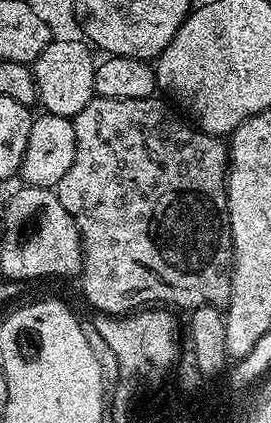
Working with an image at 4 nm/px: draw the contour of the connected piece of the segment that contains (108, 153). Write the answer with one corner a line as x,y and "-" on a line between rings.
96,96
91,98
89,104
85,104
85,108
81,108
81,112
76,114
73,119
75,135
77,136
77,152
73,156
73,165
69,167
69,172
65,172
65,176
61,176
57,193
59,195
59,203
65,208
65,212
69,212
69,216
73,216
73,220
79,229
79,235
83,241
83,268
81,271
81,279
83,278
83,294
87,297
89,305
96,306
94,308
96,311
111,315
126,315
128,312
134,311
136,308
146,307
148,304
169,304
165,302
172,302
175,306
187,306
186,308
194,308
197,306
222,307
231,296
231,263
233,259
231,256
231,229
227,223
227,167
229,165
229,150
224,143
223,146
219,143
222,141
220,141
216,135
205,133
203,130
192,125
186,117
183,118
178,118
178,116
159,99
159,96
142,98
141,100
113,100
112,98
100,98

